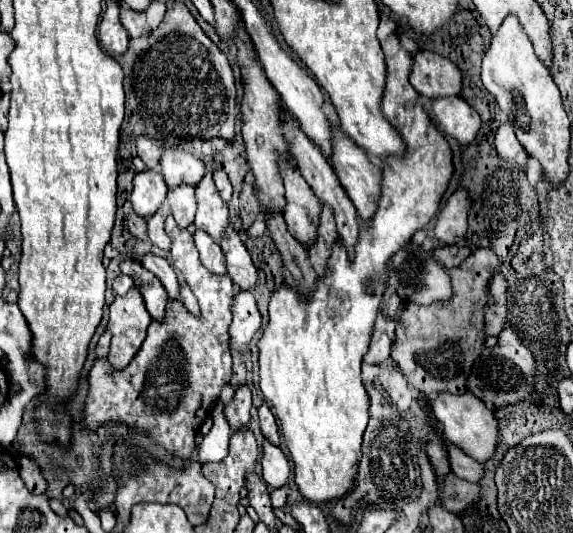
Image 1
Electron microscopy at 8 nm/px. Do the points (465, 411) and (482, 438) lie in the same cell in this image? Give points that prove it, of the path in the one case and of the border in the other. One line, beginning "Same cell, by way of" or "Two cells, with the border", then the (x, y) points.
Same cell, by way of (476, 425)

